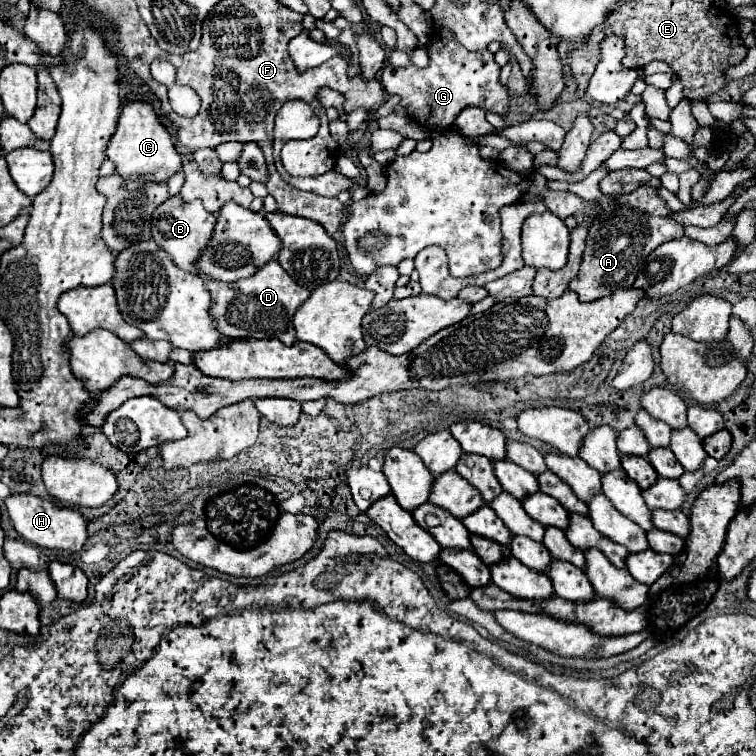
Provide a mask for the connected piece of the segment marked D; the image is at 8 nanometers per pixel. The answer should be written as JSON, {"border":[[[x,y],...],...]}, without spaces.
{"border":[[[275,259],[247,279],[237,283],[207,281],[205,289],[211,295],[211,317],[217,323],[221,335],[233,339],[275,337],[285,345],[293,345],[297,341],[293,329],[293,313],[309,297],[309,291],[297,285]]]}

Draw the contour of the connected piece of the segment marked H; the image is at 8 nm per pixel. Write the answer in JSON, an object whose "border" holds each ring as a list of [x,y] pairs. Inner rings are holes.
{"border":[[[15,493],[5,499],[11,523],[15,531],[29,543],[47,547],[47,549],[67,549],[67,551],[81,551],[87,541],[87,523],[83,515],[69,507],[57,507],[49,499],[35,497],[31,493]]]}

